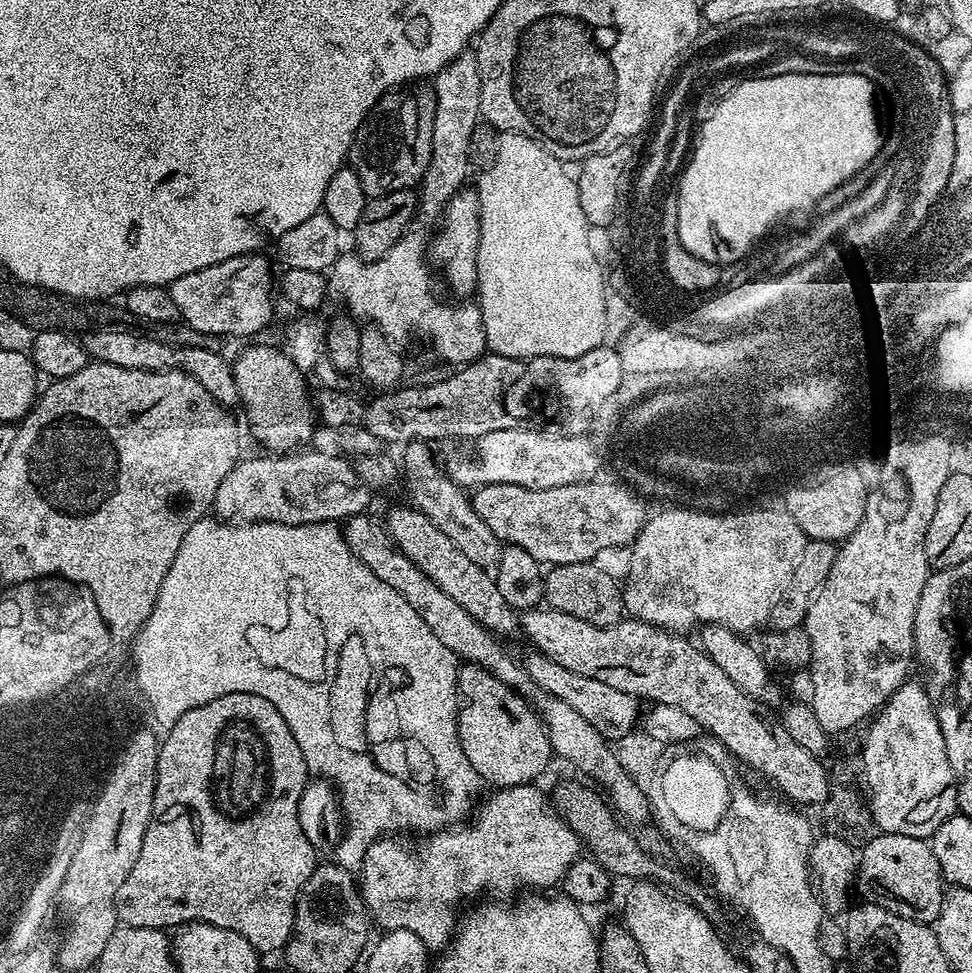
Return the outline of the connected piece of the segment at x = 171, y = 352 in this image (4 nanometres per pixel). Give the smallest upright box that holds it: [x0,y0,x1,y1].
[82,326,240,406]

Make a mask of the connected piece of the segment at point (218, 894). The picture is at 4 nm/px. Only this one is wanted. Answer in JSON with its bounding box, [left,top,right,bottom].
[116,692,318,954]

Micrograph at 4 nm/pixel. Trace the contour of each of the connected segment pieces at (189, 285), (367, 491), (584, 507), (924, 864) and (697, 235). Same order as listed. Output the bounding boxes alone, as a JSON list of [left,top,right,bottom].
[[170,254,274,336],[214,450,374,526],[470,481,648,566],[858,832,946,926],[677,73,880,266]]

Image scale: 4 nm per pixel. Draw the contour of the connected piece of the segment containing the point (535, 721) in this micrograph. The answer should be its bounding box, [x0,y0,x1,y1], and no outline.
[456,663,554,790]

